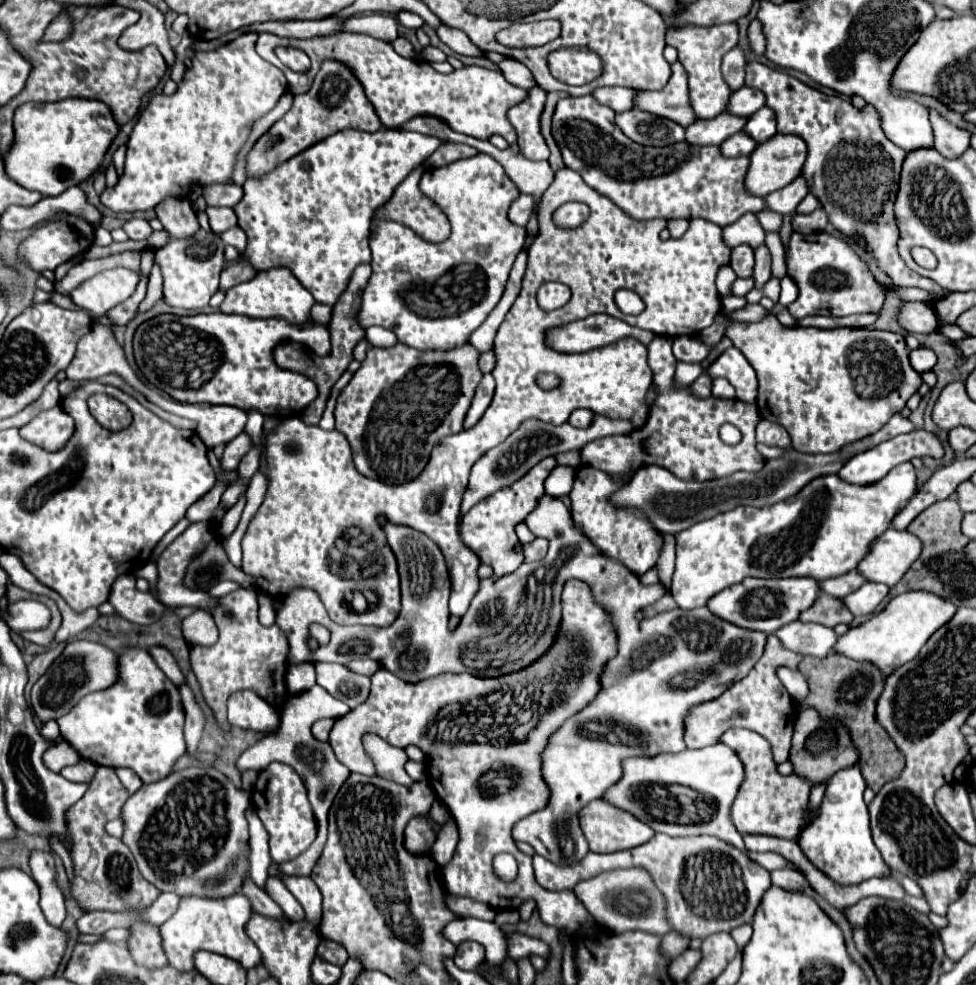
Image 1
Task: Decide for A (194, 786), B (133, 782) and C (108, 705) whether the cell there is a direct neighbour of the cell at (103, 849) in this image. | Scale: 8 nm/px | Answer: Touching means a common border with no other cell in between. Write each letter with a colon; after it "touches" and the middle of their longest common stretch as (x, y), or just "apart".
A: touches (138, 868)
B: touches (120, 782)
C: touches (107, 766)

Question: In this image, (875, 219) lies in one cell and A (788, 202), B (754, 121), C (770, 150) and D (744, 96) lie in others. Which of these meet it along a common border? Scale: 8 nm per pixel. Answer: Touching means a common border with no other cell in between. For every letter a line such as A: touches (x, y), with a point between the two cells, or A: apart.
A: touches (806, 182)
B: touches (775, 116)
C: touches (805, 144)
D: touches (760, 91)

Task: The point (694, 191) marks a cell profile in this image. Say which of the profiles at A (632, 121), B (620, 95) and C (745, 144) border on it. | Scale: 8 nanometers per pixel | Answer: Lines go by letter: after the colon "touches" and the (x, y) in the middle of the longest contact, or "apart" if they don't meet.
A: touches (637, 141)
B: touches (603, 103)
C: touches (731, 157)

